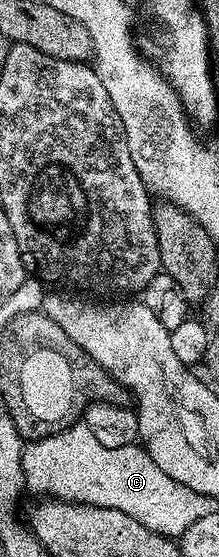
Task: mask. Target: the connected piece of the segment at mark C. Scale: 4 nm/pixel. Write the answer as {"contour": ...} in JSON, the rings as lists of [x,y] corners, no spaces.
{"contour":[[[86,424],[70,426],[60,434],[31,440],[23,448],[23,480],[35,496],[46,496],[60,502],[83,502],[87,506],[117,508],[125,516],[133,516],[137,524],[145,524],[165,538],[178,540],[198,520],[200,495],[177,484],[147,455],[142,445],[105,448],[97,444],[97,436]]]}

